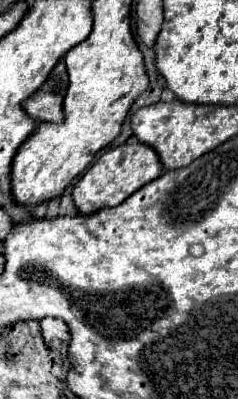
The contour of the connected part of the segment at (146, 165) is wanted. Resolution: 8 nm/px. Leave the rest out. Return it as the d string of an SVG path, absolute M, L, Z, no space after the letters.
M133 140L101 154L101 158L77 180L71 196L79 214L93 214L101 208L121 204L125 198L129 198L133 192L137 192L141 186L149 184L151 180L159 178L161 174L163 168L161 164L157 164L157 156L153 154L153 148L145 148L143 144L137 144L137 140Z

